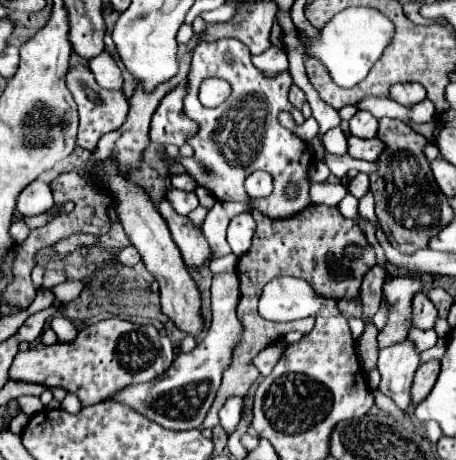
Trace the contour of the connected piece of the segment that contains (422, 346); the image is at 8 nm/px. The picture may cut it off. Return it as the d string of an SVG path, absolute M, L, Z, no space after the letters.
M415 327L409 330L407 337L414 343L419 353L432 348L438 340L438 335L434 329L421 330Z

